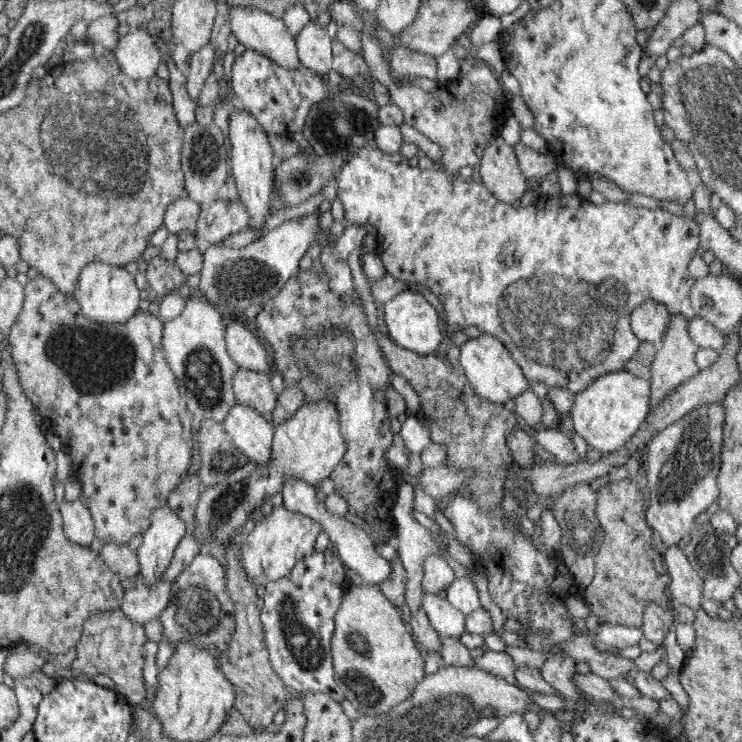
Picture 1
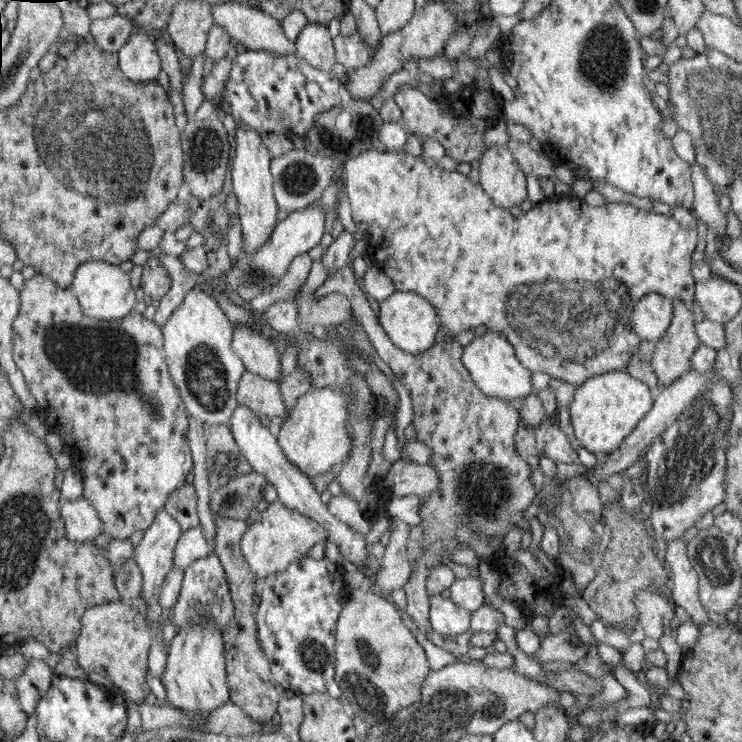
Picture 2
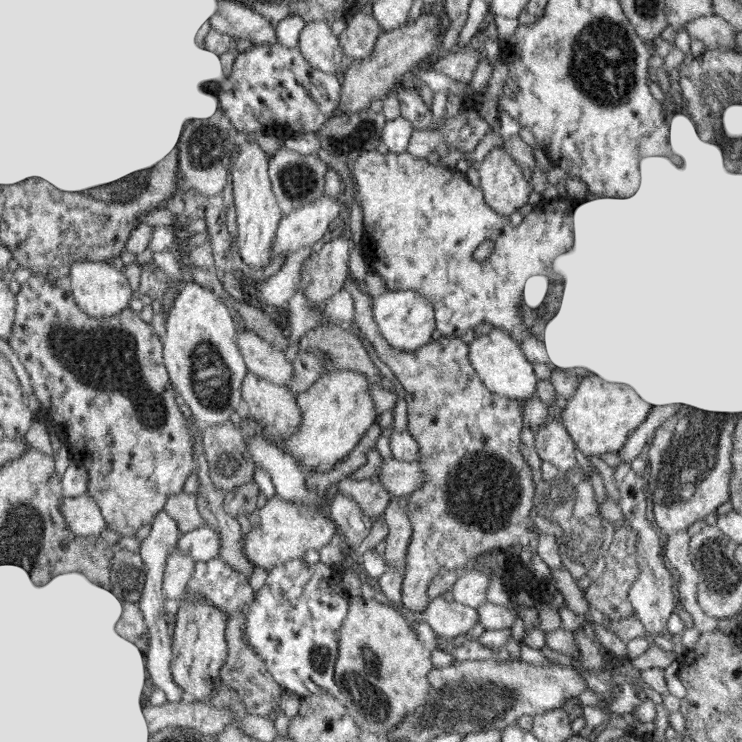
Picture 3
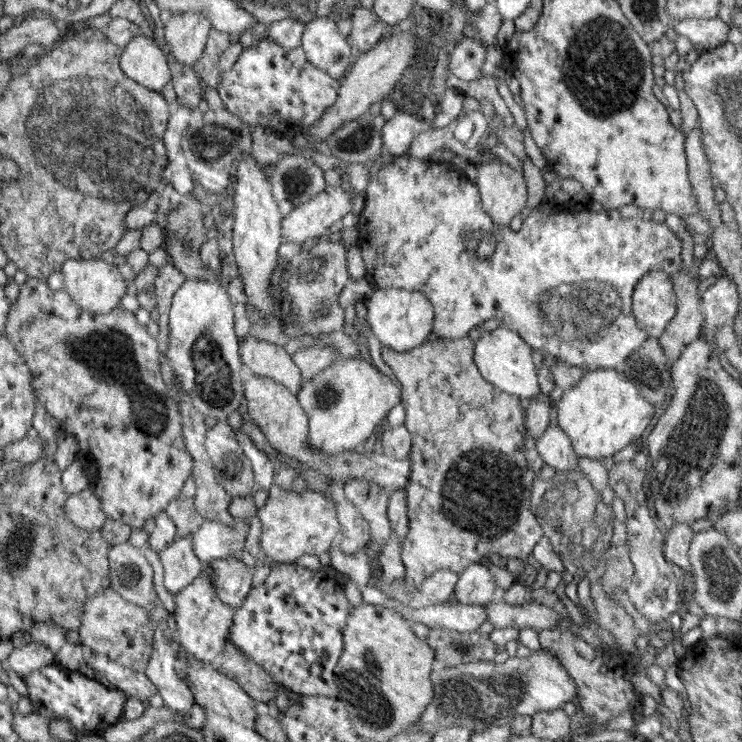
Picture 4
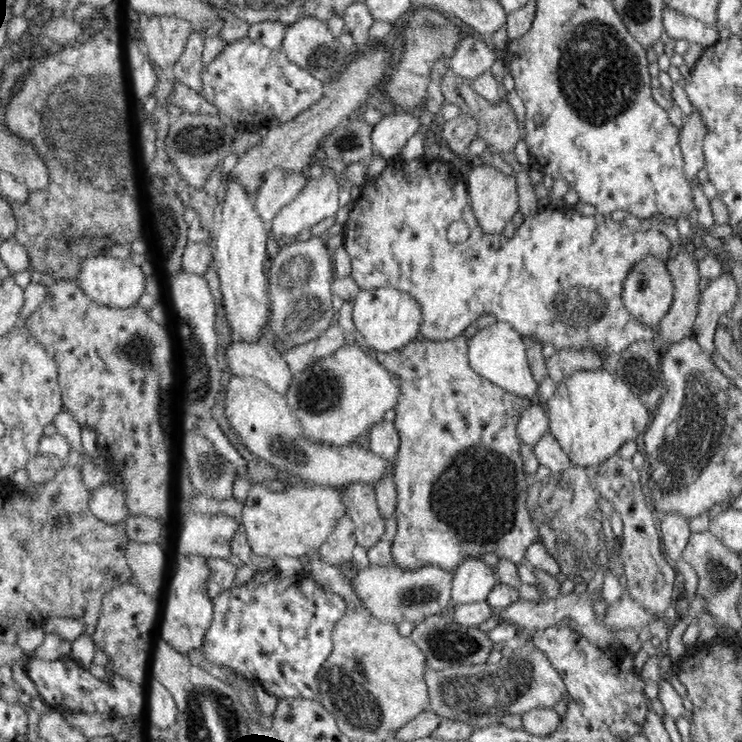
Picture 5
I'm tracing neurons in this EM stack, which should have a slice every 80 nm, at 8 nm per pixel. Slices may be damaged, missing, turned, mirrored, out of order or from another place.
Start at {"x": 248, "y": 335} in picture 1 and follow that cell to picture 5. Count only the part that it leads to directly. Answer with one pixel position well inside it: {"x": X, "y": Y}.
{"x": 250, "y": 358}

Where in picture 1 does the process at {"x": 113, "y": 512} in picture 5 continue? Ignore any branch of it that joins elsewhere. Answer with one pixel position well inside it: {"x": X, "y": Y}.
{"x": 78, "y": 525}

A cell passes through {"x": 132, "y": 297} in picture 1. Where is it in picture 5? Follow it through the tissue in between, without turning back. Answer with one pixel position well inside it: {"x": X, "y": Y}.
{"x": 116, "y": 283}

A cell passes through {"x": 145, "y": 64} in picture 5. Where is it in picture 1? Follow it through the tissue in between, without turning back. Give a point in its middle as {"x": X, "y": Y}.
{"x": 137, "y": 57}

